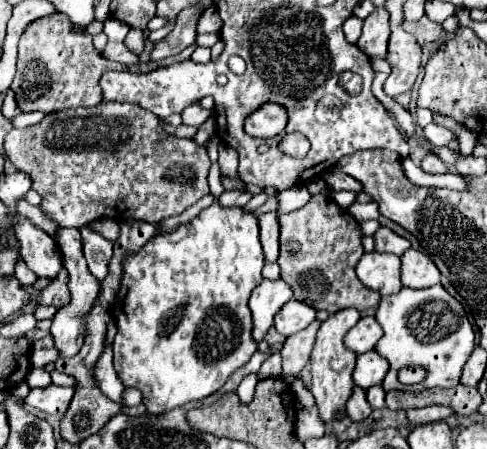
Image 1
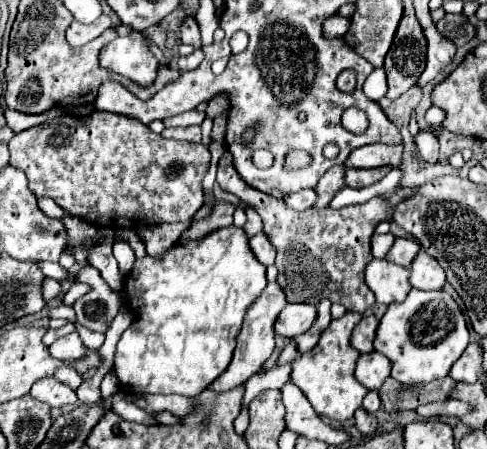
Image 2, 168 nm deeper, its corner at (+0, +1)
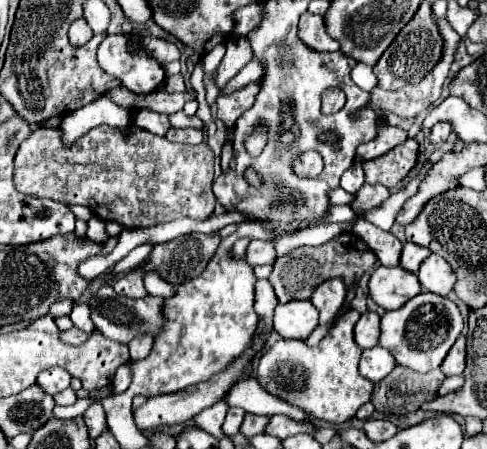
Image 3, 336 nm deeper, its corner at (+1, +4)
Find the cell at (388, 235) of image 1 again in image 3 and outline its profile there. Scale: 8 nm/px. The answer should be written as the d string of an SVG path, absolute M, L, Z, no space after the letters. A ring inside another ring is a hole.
M406 242L404 248L402 248L402 254L400 254L400 266L404 270L410 270L410 272L418 272L420 264L424 258L430 256L430 250L424 248L424 246L416 246L412 242Z

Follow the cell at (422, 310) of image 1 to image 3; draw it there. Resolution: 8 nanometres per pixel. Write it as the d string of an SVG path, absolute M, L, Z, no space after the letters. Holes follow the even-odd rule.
M420 292L398 310L388 310L382 316L382 332L378 344L396 358L396 364L412 368L414 372L430 372L442 364L462 328L464 318L450 298Z

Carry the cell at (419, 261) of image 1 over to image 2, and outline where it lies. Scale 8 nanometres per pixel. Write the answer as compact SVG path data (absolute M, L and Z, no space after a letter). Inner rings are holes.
M421 251L415 257L415 263L411 265L411 279L409 279L409 283L415 289L437 291L437 289L443 289L443 285L445 285L445 271L431 255Z

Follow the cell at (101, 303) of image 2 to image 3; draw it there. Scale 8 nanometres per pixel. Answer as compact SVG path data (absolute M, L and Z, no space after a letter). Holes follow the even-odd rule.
M104 284L98 292L96 298L90 298L86 302L92 310L92 322L96 326L98 332L102 332L104 336L108 336L110 340L128 344L134 336L148 332L152 336L158 334L160 326L162 326L162 298L154 298L154 296L146 296L140 300L132 300L132 298L122 298L114 292L114 288L110 284Z

